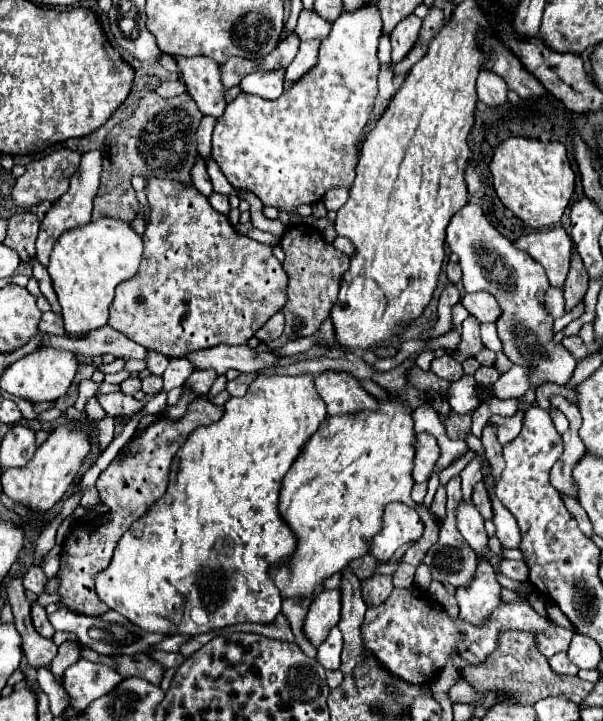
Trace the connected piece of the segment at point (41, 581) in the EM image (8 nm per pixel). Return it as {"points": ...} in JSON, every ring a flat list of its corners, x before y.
{"points":[[31,565,31,569,23,575,23,587,29,589,29,591,33,591,35,595,43,593,45,583,47,583,47,577,45,577,43,569,37,567,37,565]]}

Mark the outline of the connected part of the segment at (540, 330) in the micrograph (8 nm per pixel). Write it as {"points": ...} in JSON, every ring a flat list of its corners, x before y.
{"points":[[465,205,459,213,451,217,447,227,447,245,459,255,459,265,463,269,463,289,467,293,487,291,497,297,503,315,497,321,497,333,503,341,505,355,515,365,531,365,531,385,541,383,559,383,565,385,577,365,575,357,563,347,553,343,551,325,553,319,543,307,543,295,549,289,545,269,521,249,503,237,493,223,483,215,479,205]]}

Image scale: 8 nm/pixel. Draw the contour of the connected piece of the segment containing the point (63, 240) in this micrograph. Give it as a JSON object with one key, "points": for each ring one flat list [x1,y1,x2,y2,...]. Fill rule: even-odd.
{"points":[[97,219,59,237,47,271,63,309,67,333,81,335,107,325,115,287,135,277,141,265,141,255,143,239,137,235,131,223,119,219]]}

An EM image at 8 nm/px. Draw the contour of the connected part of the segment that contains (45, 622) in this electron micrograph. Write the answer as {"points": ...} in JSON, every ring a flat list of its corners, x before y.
{"points":[[33,603,31,617,33,617,33,625,35,625,37,633,39,633,39,635,43,635,43,637,47,637,47,639,51,639,51,637,53,637,53,633,55,633,55,629,51,627,51,623,49,623,49,619,47,619,45,609,43,609,41,605]]}

